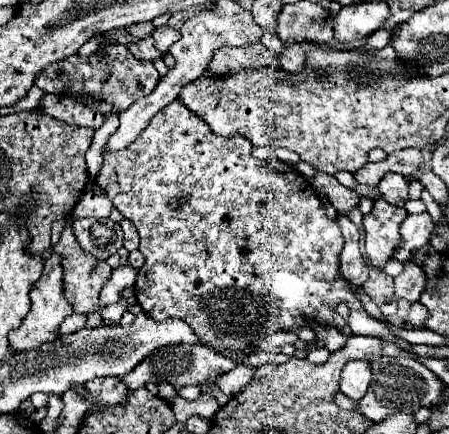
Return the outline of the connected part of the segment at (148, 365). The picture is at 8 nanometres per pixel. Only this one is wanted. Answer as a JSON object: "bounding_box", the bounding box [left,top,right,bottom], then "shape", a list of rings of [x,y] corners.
{"bounding_box":[123,344,269,390],"shape":[[[179,344],[179,346],[167,346],[163,350],[155,350],[155,354],[149,354],[149,358],[139,362],[139,366],[135,366],[135,370],[131,370],[131,374],[127,374],[123,378],[123,384],[127,384],[131,390],[143,388],[149,382],[153,382],[153,384],[169,382],[175,388],[189,386],[189,384],[201,386],[203,382],[207,382],[207,380],[211,380],[211,378],[215,378],[215,376],[219,376],[223,372],[229,372],[229,370],[237,368],[239,364],[251,366],[251,368],[259,368],[261,364],[267,364],[267,362],[269,362],[269,354],[267,352],[251,354],[247,362],[235,362],[235,360],[231,360],[227,356],[217,354],[211,348],[203,348],[203,346],[195,346],[195,344]]]}

